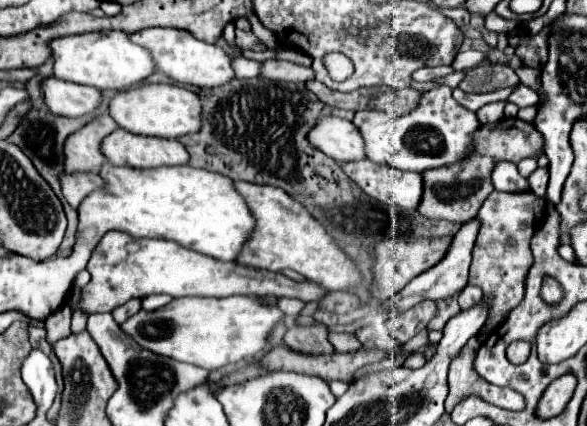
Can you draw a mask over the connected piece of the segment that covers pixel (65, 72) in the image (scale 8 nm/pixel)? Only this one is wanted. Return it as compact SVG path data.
M91 32L79 36L65 36L51 42L55 76L59 80L93 86L99 90L129 90L139 86L145 78L157 72L157 64L147 48L131 42L125 32Z

